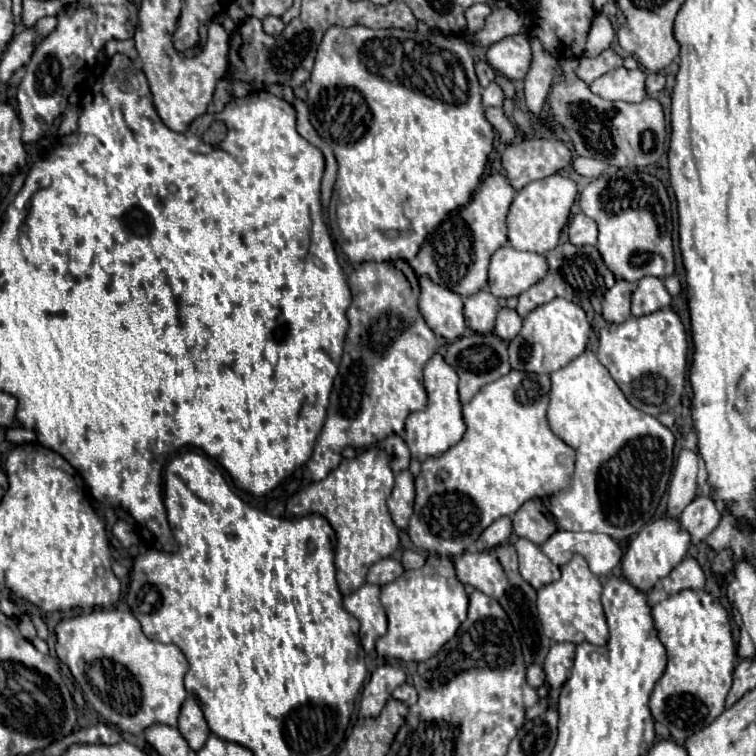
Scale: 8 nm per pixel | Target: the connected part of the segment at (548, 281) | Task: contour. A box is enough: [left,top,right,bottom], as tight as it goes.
[516,241,616,317]

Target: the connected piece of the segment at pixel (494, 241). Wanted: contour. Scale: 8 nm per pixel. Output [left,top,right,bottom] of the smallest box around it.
[410,173,514,297]

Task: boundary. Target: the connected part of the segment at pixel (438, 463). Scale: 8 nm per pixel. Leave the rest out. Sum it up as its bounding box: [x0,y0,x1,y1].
[408,371,574,557]

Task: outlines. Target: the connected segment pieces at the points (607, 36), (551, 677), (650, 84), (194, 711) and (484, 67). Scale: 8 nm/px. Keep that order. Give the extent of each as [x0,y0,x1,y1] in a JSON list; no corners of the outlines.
[[584,11,616,57],[544,643,574,689],[646,73,664,97],[178,697,210,751],[475,61,496,87]]

